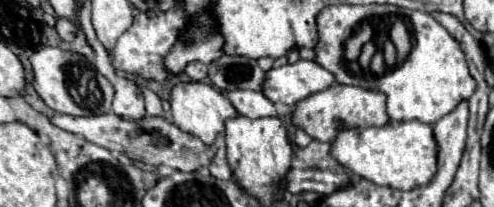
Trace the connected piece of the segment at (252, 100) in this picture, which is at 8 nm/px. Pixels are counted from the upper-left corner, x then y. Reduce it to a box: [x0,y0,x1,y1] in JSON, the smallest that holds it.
[226,91,278,119]

